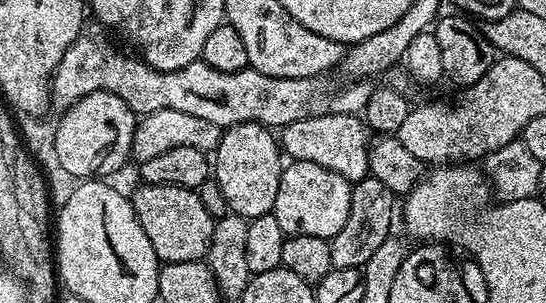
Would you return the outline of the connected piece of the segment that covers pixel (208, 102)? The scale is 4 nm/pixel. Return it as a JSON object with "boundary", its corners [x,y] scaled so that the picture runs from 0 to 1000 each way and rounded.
{"boundary":[[[163,106],[148,112],[134,139],[134,152],[126,152],[126,165],[119,165],[119,178],[101,234],[93,274],[93,314],[99,340],[110,343],[110,360],[128,356],[156,310],[205,304],[214,310],[214,323],[227,330],[240,353],[240,366],[249,376],[286,370],[300,356],[302,363],[333,363],[337,376],[353,376],[361,389],[375,389],[375,403],[396,409],[397,419],[410,429],[430,409],[447,409],[449,403],[471,403],[498,429],[516,429],[526,409],[557,396],[573,373],[590,373],[595,356],[595,347],[592,347],[592,290],[582,277],[586,267],[577,257],[566,264],[500,257],[469,238],[458,218],[447,224],[443,238],[405,238],[390,231],[390,218],[374,211],[370,195],[355,198],[352,211],[332,231],[291,238],[245,182],[240,182],[240,188],[231,185],[225,172],[216,172],[185,109]]]}

